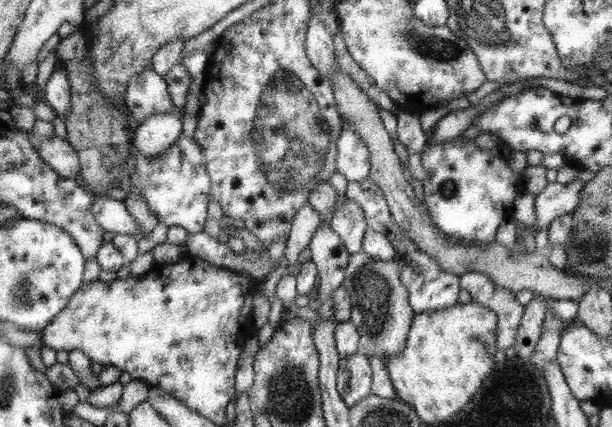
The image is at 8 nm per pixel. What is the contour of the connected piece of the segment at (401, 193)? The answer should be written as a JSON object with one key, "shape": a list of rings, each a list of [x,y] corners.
{"shape":[[[338,63],[332,81],[332,90],[335,93],[335,104],[337,104],[340,117],[353,128],[358,138],[362,139],[369,150],[371,169],[368,179],[373,180],[381,188],[396,224],[415,243],[419,251],[431,254],[431,257],[434,257],[445,271],[457,275],[463,275],[465,272],[479,272],[488,275],[495,285],[514,292],[528,289],[535,296],[544,298],[567,299],[576,302],[581,299],[588,288],[585,278],[581,275],[566,274],[565,271],[555,268],[549,263],[547,254],[544,252],[520,254],[517,247],[507,250],[496,242],[491,242],[487,249],[481,251],[469,245],[464,247],[458,245],[451,237],[441,232],[432,222],[429,211],[415,197],[411,184],[403,176],[401,162],[393,149],[390,133],[386,130],[375,103],[365,95],[365,91],[349,74],[338,67]]]}

